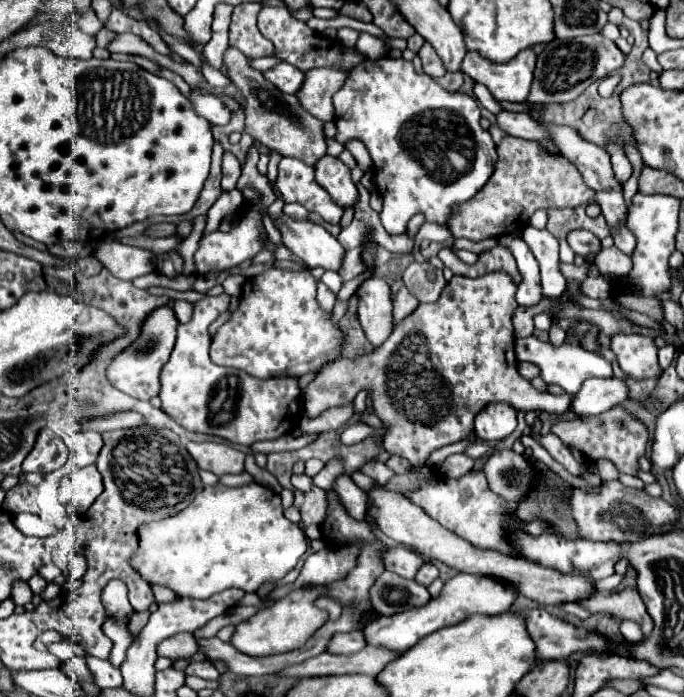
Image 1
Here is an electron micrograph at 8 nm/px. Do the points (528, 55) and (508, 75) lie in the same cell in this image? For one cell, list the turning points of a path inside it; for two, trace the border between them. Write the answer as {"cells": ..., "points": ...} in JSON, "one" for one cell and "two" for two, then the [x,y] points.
{"cells":"one","points":[[508,74]]}

